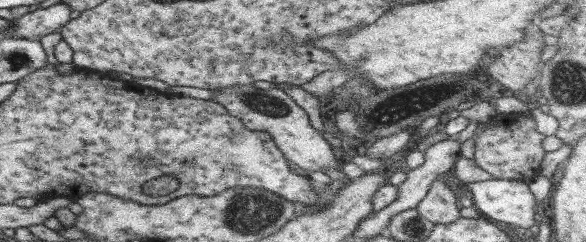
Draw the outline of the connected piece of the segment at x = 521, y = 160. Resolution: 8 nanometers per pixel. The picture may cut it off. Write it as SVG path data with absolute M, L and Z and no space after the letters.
M496 113L486 124L489 127L486 126L482 129L474 139L473 158L475 164L481 170L489 173L492 178L524 182L531 180L546 152L542 147L542 140L545 136L535 131L535 122L528 113Z

